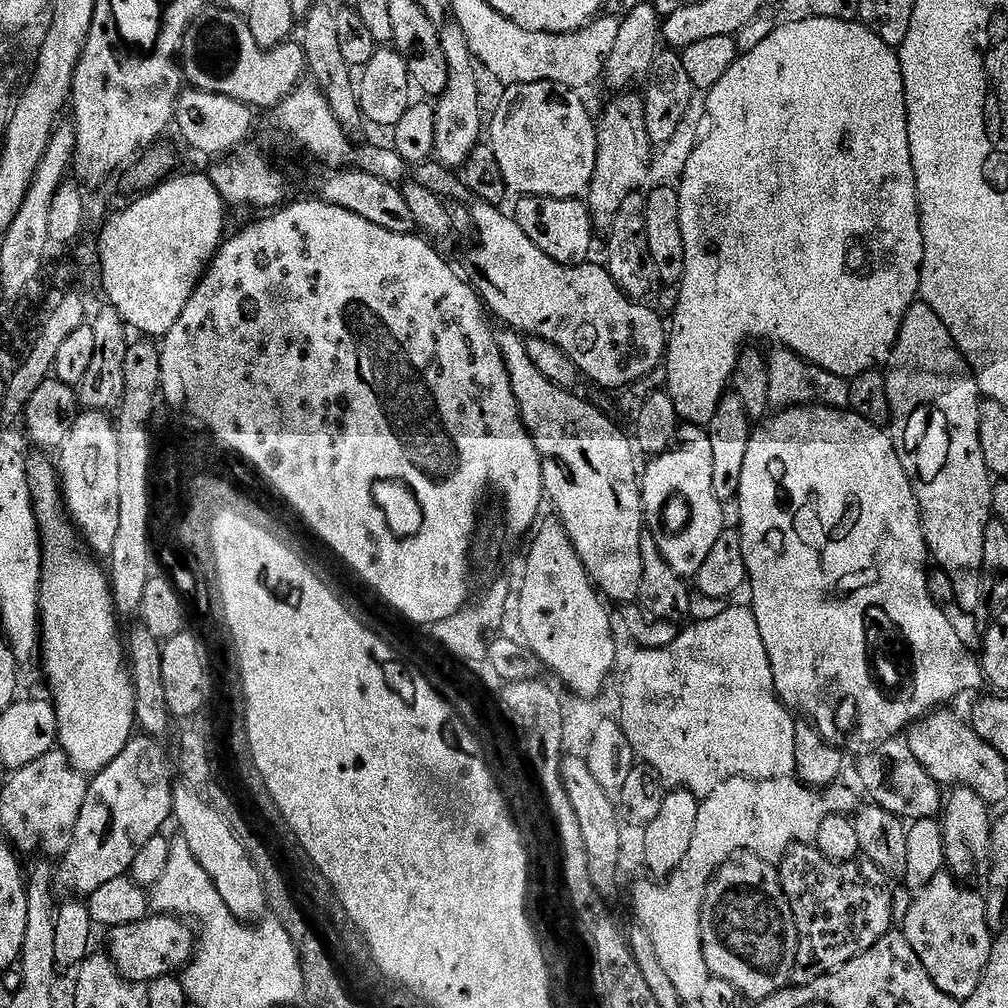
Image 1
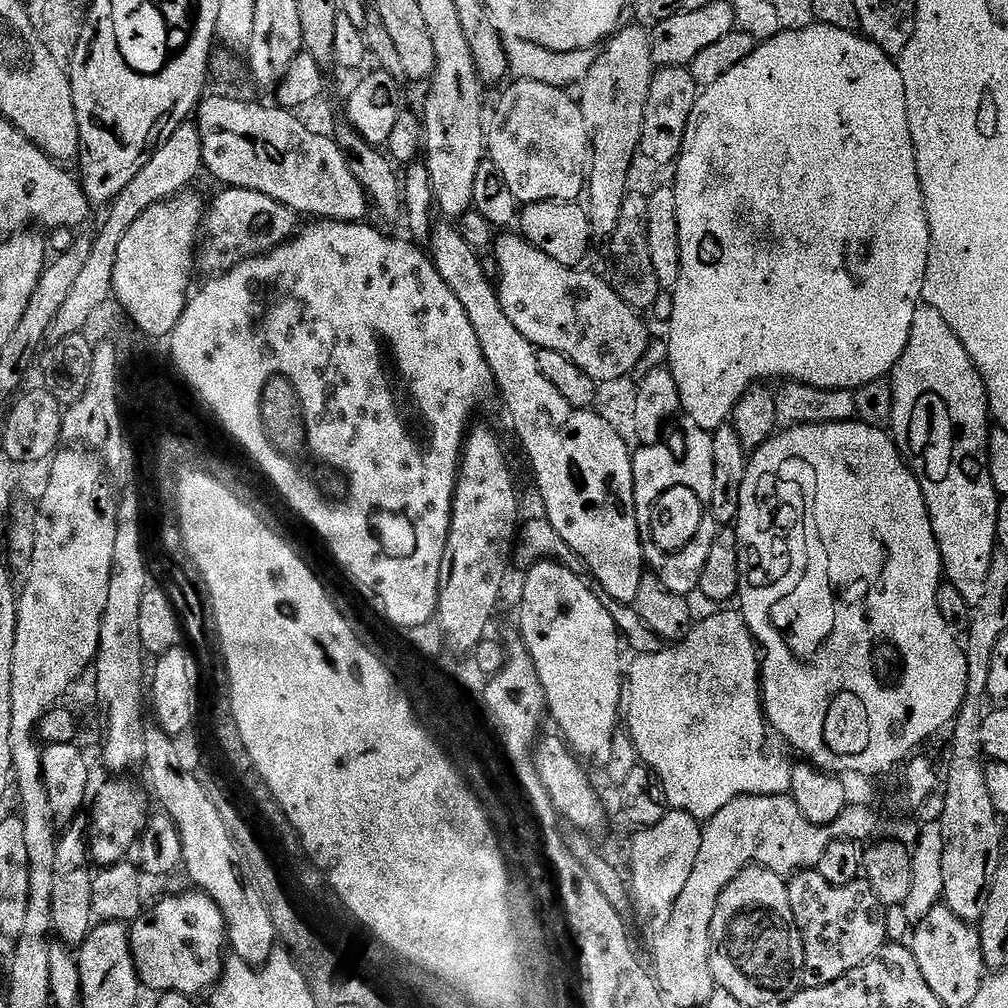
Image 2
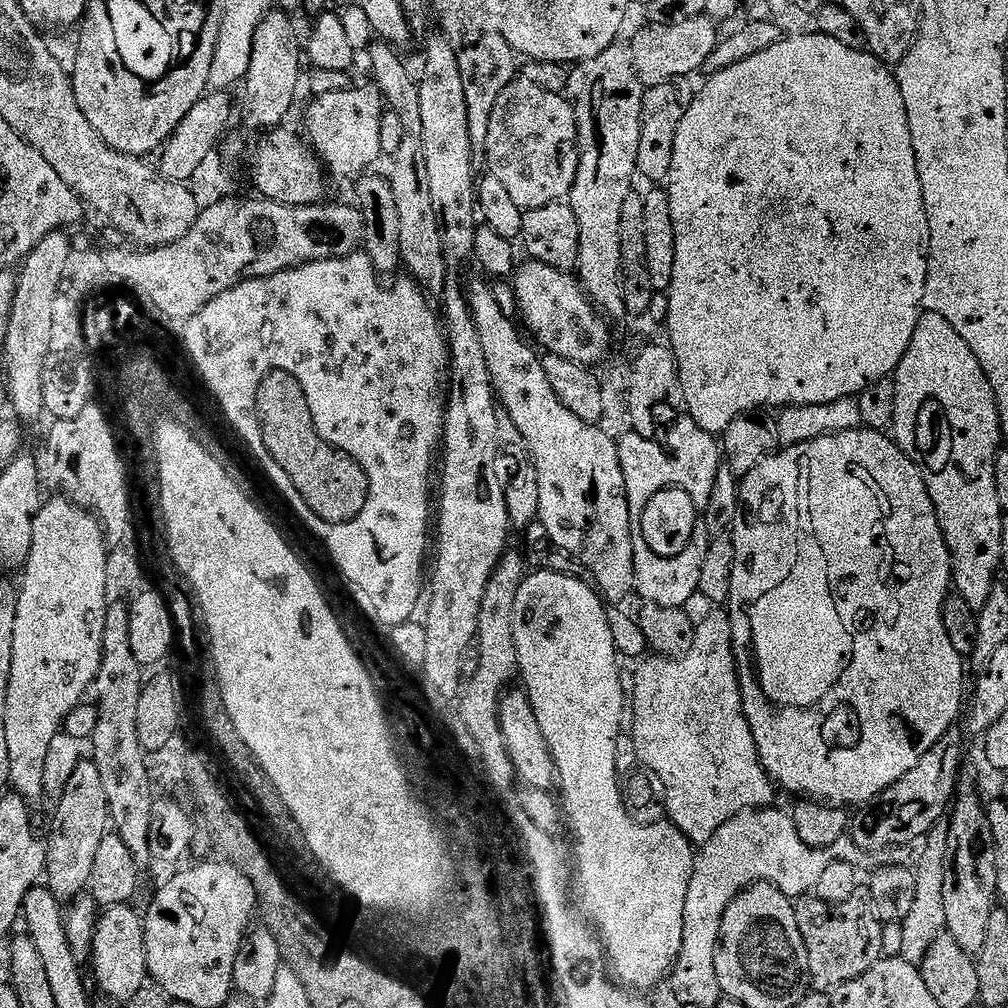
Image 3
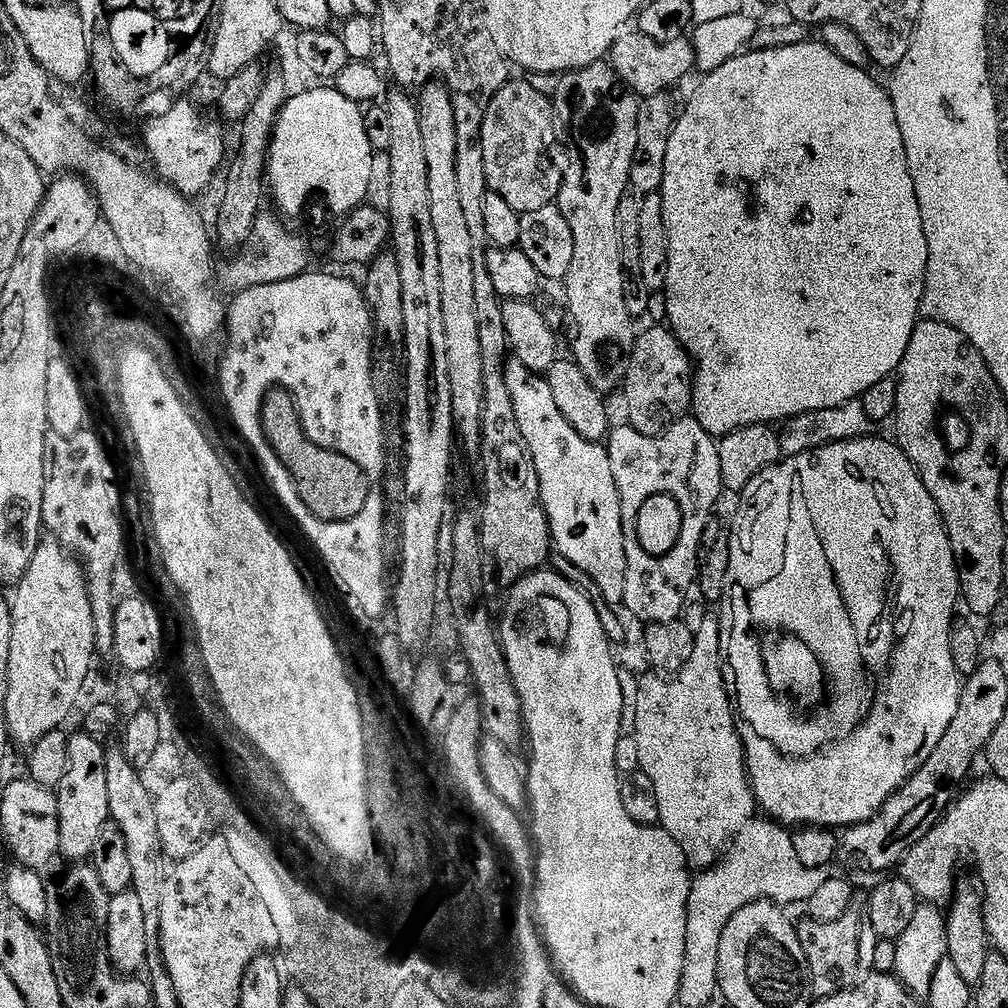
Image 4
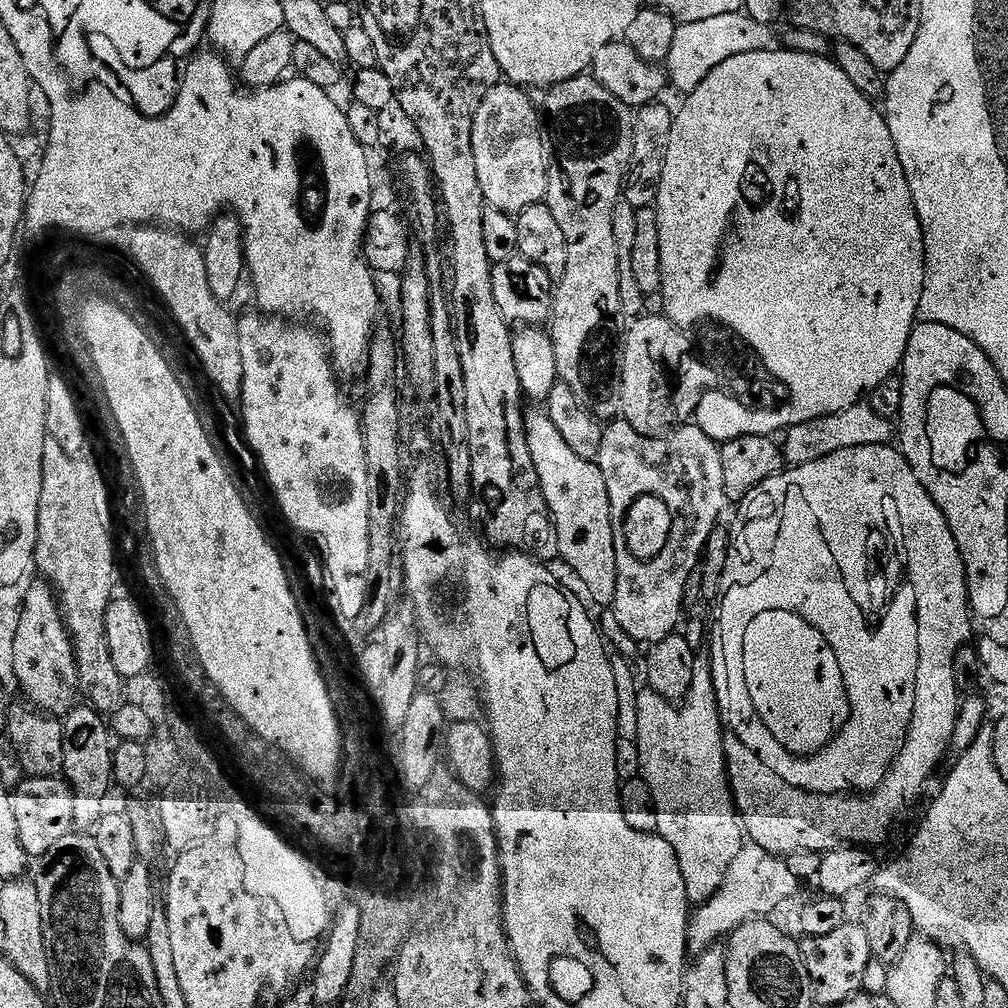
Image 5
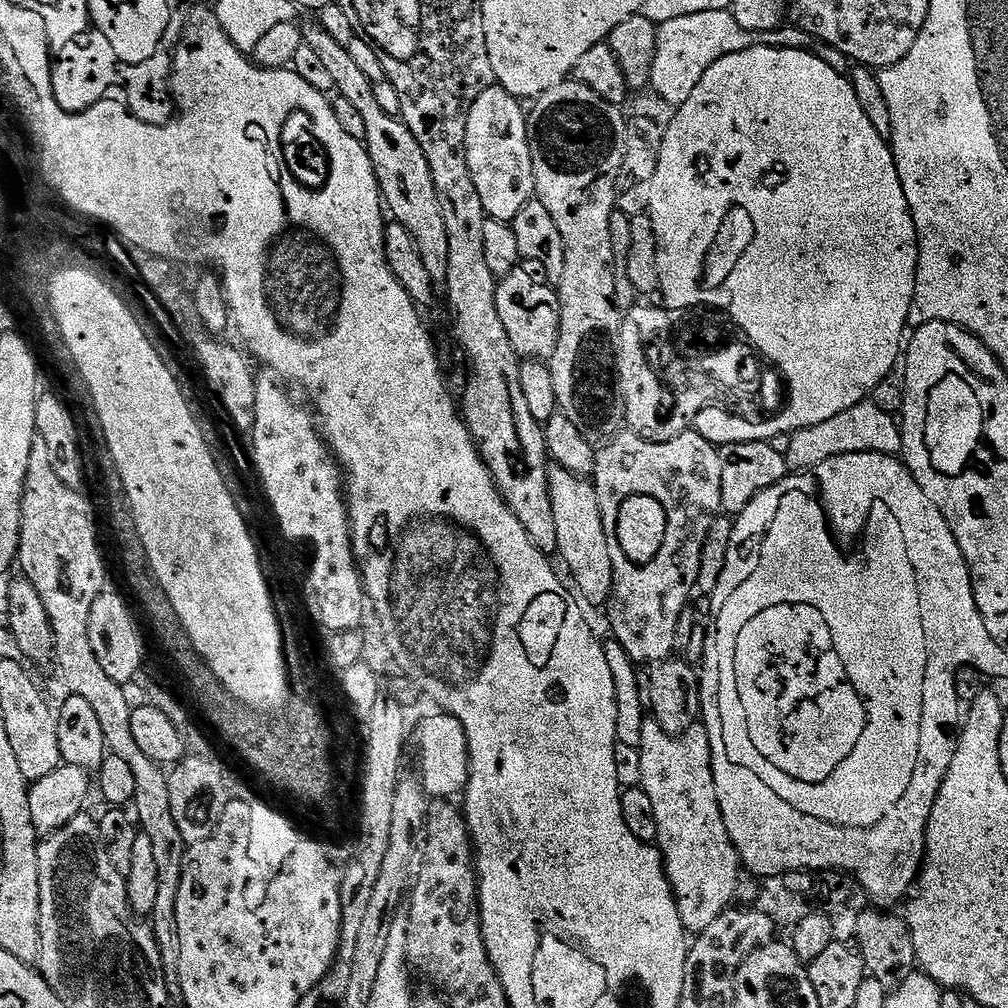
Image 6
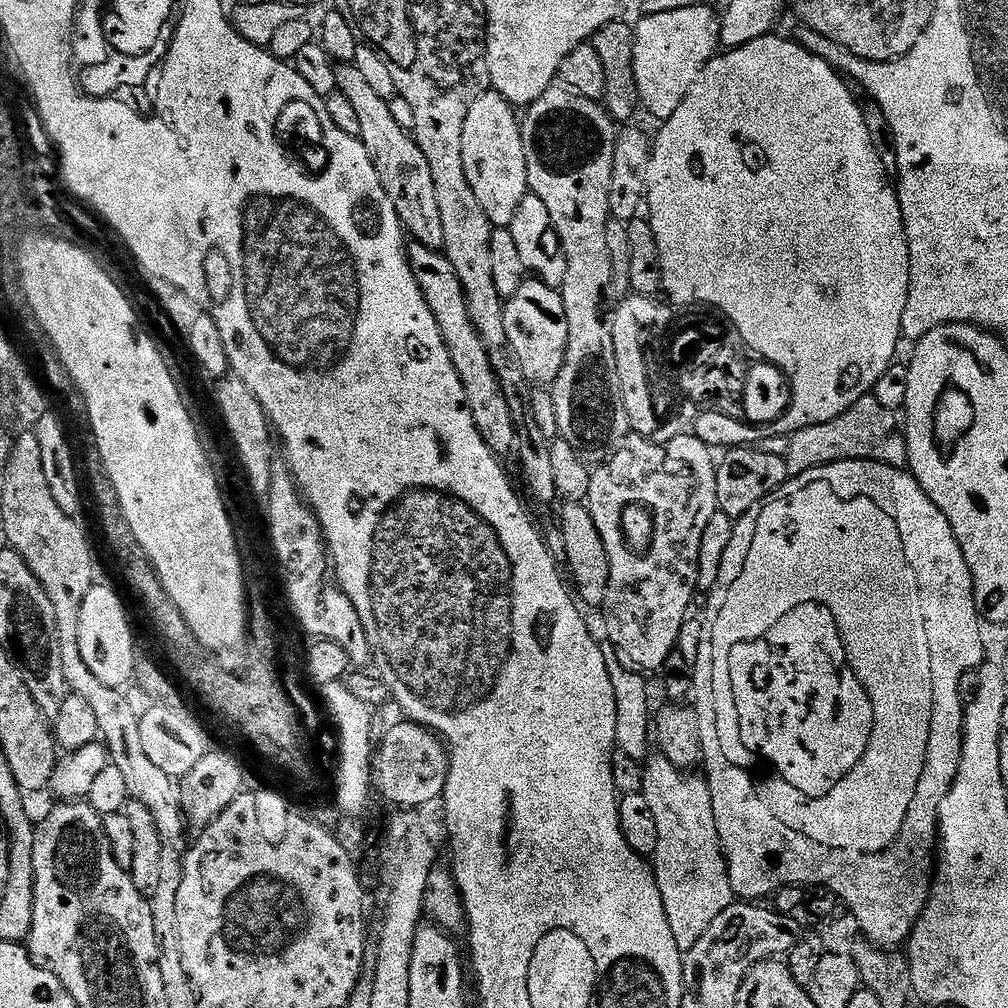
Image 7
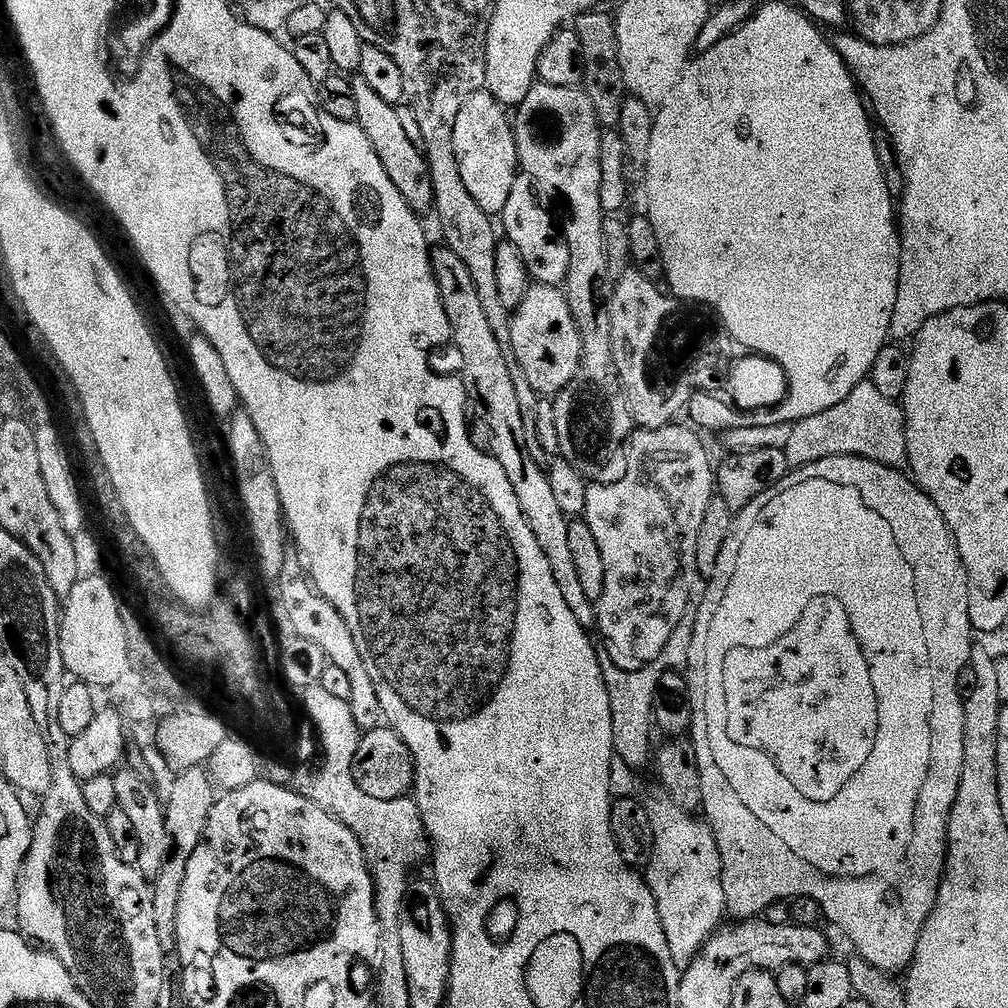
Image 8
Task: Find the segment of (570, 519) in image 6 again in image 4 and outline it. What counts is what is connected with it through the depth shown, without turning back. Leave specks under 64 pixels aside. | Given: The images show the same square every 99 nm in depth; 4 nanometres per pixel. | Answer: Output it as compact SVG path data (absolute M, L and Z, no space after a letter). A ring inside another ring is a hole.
M512 358L504 365L504 377L514 402L518 430L522 430L528 455L532 457L534 470L538 474L540 503L548 515L555 551L561 552L582 575L592 579L593 586L600 591L599 599L613 606L623 605L626 594L626 542L622 538L622 506L618 486L614 482L614 470L610 470L607 447L582 438L582 434L578 434L578 430L562 418L562 410L558 410L558 402L554 402L554 394L550 394L550 386L543 375L532 372L522 362Z

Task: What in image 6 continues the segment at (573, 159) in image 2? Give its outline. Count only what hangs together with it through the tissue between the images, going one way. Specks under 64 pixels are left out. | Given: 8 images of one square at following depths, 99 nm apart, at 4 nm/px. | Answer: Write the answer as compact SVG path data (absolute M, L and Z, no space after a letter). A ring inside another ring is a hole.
M493 86L482 90L470 106L470 114L466 122L466 162L470 166L470 178L474 178L474 190L478 190L478 198L482 198L484 214L490 220L511 222L536 194L534 178L534 162L532 147L528 141L528 116L517 97L508 93L505 88Z

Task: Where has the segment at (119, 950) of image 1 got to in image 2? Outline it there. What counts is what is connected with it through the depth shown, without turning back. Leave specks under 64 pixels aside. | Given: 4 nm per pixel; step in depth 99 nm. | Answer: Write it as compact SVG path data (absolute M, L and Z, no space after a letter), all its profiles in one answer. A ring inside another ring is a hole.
M191 891L158 901L130 924L132 957L140 983L159 994L177 992L199 997L199 992L207 993L215 988L224 971L226 929L222 910L205 892Z

